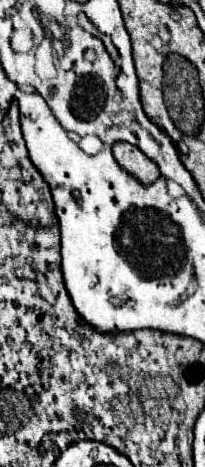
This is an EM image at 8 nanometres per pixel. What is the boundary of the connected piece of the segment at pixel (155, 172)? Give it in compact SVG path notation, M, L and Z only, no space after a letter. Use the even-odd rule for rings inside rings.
M115 142L113 156L119 162L119 166L123 166L127 172L135 174L135 178L139 178L141 182L155 182L155 178L161 176L159 166L133 144Z

